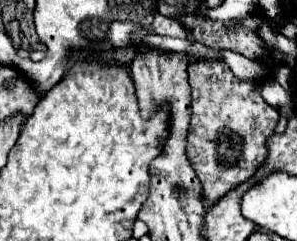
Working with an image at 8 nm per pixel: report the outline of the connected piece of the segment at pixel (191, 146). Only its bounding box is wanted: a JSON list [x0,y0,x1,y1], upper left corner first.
[187,61,279,205]

